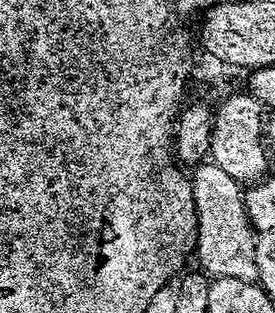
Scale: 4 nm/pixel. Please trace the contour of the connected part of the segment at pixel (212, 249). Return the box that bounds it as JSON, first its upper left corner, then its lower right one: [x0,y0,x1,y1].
[190,163,256,281]

